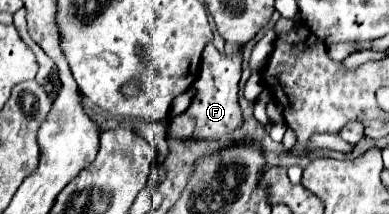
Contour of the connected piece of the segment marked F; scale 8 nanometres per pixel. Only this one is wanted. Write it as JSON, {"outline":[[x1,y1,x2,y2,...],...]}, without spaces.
{"outline":[[209,44,207,50,203,50,199,76,195,80,195,88,199,90,199,94,195,96,191,106,181,116,171,118,169,130,171,130,173,138,183,138,183,140,211,138,211,136,221,136,221,134,233,132,235,128,241,126,243,116,241,116,239,102,237,102,237,92,239,92,237,84,241,78,241,62,243,62,241,50,231,56,219,54,213,44]]}

